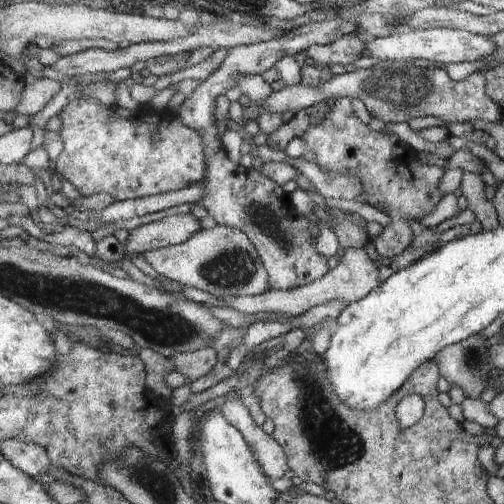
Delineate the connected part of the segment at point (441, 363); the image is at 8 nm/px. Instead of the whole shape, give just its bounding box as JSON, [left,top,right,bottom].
[433,335,494,399]

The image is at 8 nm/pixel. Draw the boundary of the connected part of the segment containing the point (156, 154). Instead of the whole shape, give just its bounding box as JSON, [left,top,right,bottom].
[54,99,205,201]

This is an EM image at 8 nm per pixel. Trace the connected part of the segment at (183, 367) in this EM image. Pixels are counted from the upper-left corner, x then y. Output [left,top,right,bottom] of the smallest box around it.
[171,347,218,382]

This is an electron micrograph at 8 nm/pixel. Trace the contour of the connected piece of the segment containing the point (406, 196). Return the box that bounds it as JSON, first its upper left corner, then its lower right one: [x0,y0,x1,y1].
[300,97,442,259]

